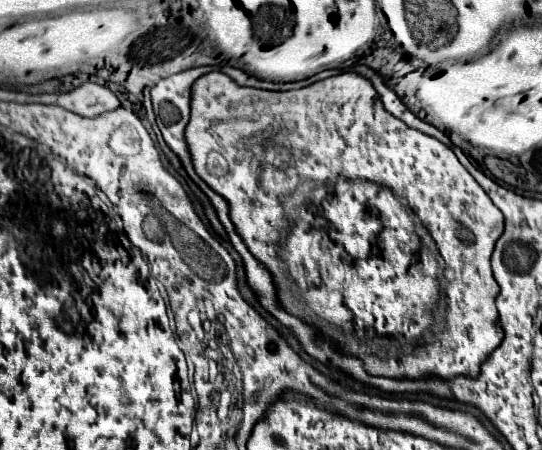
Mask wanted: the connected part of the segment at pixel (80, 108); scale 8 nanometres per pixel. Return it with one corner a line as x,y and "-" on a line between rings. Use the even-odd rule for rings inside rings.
84,83
66,93
66,109
82,117
98,117
106,111
114,111
114,107
120,107
118,97
108,87
96,83

